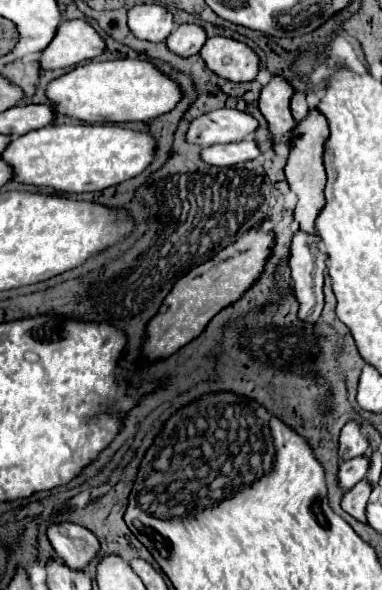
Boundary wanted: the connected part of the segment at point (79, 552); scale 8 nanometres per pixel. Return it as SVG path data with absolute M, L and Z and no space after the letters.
M52 524L46 534L56 554L74 570L82 570L98 552L98 538L78 524Z

